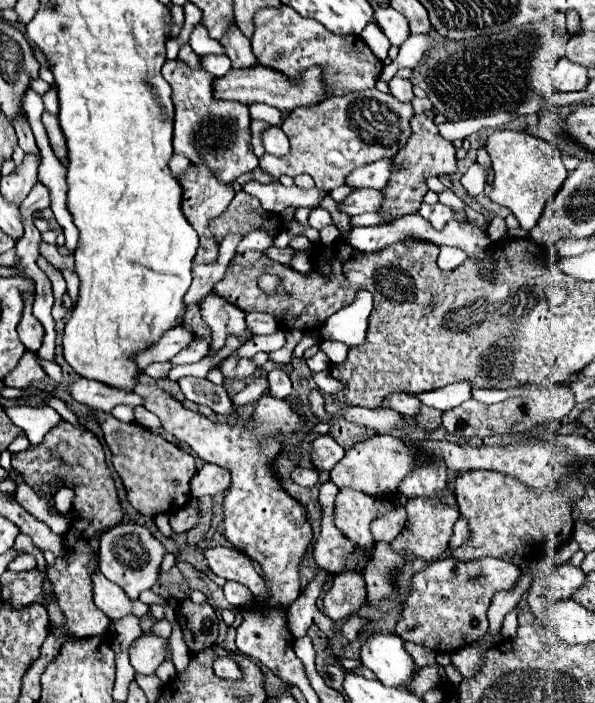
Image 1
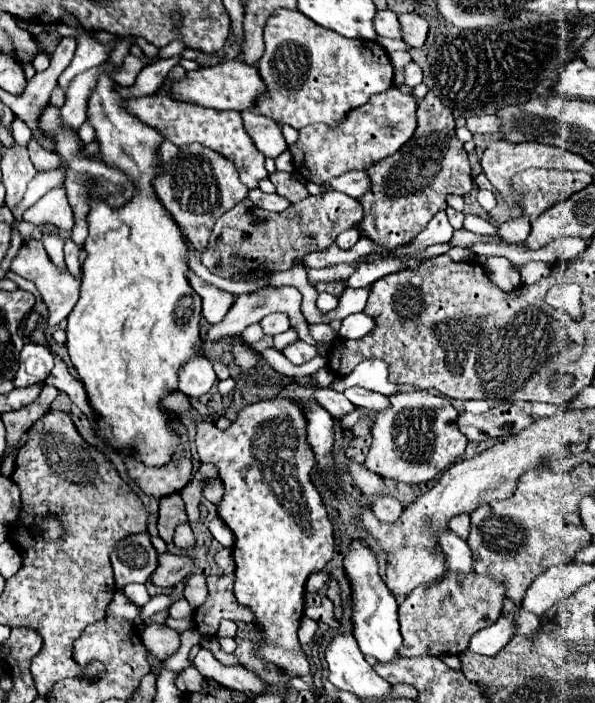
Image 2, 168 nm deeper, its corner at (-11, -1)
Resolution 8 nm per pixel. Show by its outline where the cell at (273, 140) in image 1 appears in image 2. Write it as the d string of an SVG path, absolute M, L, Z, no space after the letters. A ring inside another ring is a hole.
M252 109L242 111L242 119L244 119L246 131L254 139L258 151L262 151L266 157L276 159L282 151L286 151L288 145L282 135L282 129L276 121L262 117L262 115L254 115Z

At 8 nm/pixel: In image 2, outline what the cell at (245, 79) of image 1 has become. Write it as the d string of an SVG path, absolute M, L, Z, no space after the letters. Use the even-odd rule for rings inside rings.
M232 59L232 61L218 63L214 67L190 71L182 81L172 85L172 93L182 101L198 103L200 107L244 111L256 107L256 99L260 99L260 93L264 93L264 81L254 65L248 65L242 59Z

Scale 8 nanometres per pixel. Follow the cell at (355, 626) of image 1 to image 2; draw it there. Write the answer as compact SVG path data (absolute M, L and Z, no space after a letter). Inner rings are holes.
M306 593L306 605L304 605L304 615L314 619L314 621L324 621L326 625L340 629L340 621L334 617L332 603L328 597L318 595L318 593Z

